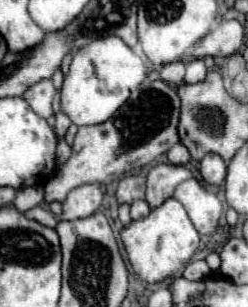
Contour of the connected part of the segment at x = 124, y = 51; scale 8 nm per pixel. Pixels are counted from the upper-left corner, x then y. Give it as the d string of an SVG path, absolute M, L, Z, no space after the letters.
M99 38L73 56L71 68L61 88L63 112L77 126L107 122L127 102L131 90L137 88L145 80L145 76L147 68L141 56L135 54L121 38Z

